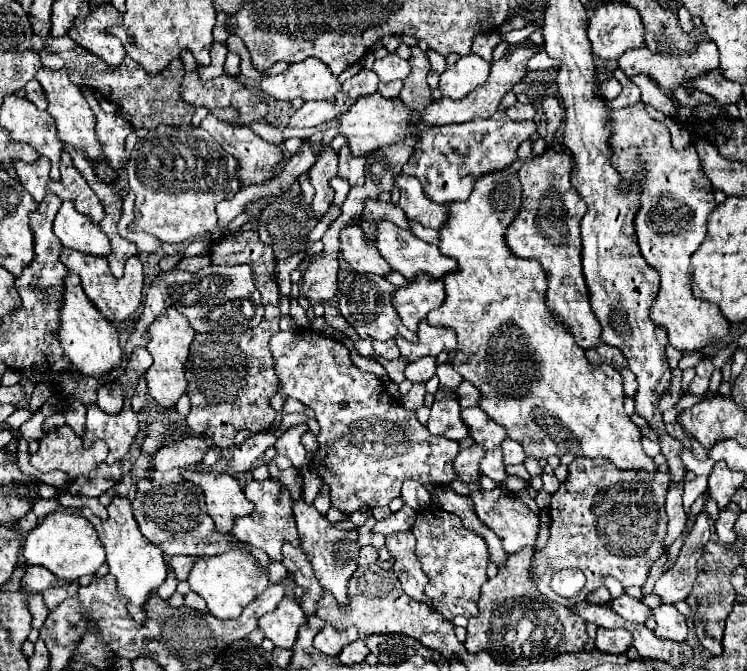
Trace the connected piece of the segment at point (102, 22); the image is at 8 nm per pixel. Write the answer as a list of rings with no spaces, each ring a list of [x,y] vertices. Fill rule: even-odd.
[[[111,4],[97,6],[87,18],[75,22],[75,26],[69,30],[69,36],[87,52],[99,56],[109,68],[117,68],[125,58],[125,48],[107,30],[113,24],[119,24],[121,18],[123,16]]]

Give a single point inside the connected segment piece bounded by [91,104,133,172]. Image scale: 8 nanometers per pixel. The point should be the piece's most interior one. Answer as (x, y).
(112, 130)

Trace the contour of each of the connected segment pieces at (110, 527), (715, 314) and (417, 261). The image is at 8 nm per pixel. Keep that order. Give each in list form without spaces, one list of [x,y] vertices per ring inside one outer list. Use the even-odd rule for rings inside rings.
[[[115,496],[113,502],[107,506],[107,510],[109,510],[109,520],[107,522],[99,520],[97,516],[93,516],[87,510],[81,510],[81,514],[95,526],[101,542],[105,544],[109,572],[117,578],[119,592],[129,600],[129,604],[127,604],[129,614],[133,616],[135,622],[143,622],[147,618],[143,606],[149,600],[151,592],[155,592],[165,582],[165,578],[167,578],[167,562],[163,558],[163,552],[139,532],[137,522],[133,518],[131,502],[127,498]]]
[[[641,102],[629,108],[611,110],[609,122],[611,122],[611,132],[613,132],[609,136],[611,166],[619,172],[623,180],[621,192],[627,192],[629,176],[645,176],[641,184],[639,212],[635,214],[635,234],[637,234],[637,242],[639,242],[643,258],[661,276],[659,296],[653,302],[651,318],[653,322],[663,324],[667,328],[669,344],[681,352],[697,352],[709,344],[719,344],[729,334],[729,322],[723,320],[723,314],[719,312],[719,308],[715,308],[715,304],[703,302],[691,294],[691,272],[693,272],[691,256],[703,244],[707,236],[707,216],[717,206],[713,200],[713,186],[701,168],[701,160],[695,152],[695,146],[689,144],[683,150],[675,150],[669,128],[663,122],[651,118]]]
[[[379,222],[377,224],[377,232],[379,232],[379,236],[377,236],[377,248],[379,248],[381,256],[389,262],[389,266],[393,270],[401,272],[407,280],[413,280],[413,276],[419,274],[419,272],[427,272],[431,278],[441,280],[443,276],[459,270],[459,266],[455,264],[455,260],[449,258],[449,256],[443,256],[437,246],[419,240],[415,234],[411,234],[407,230],[401,230],[395,224],[391,224],[391,222]]]

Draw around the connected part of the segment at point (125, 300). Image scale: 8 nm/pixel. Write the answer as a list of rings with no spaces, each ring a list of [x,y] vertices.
[[[63,248],[61,252],[61,262],[75,272],[81,278],[81,286],[87,294],[87,298],[95,304],[95,308],[101,312],[101,316],[105,320],[109,320],[111,324],[121,324],[125,320],[131,320],[133,314],[137,312],[137,308],[141,306],[141,288],[143,288],[143,266],[139,262],[139,258],[129,258],[125,264],[125,274],[123,278],[115,278],[109,270],[109,264],[105,258],[101,256],[89,256],[89,254],[81,254],[69,248]]]

